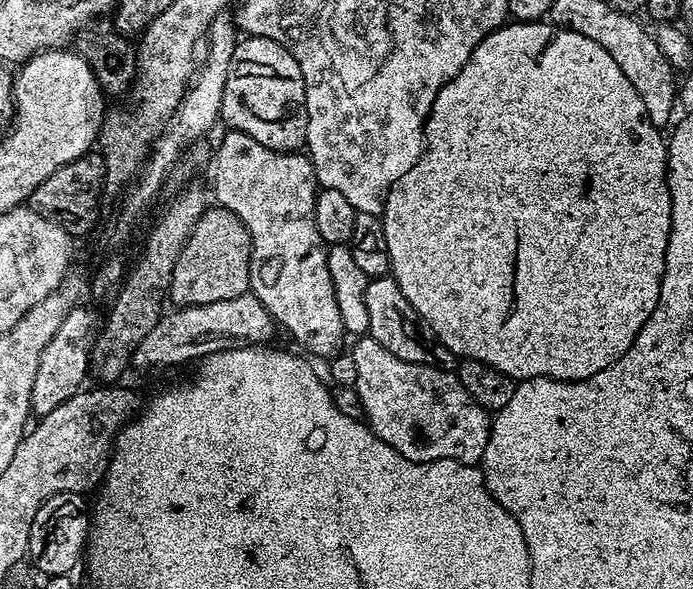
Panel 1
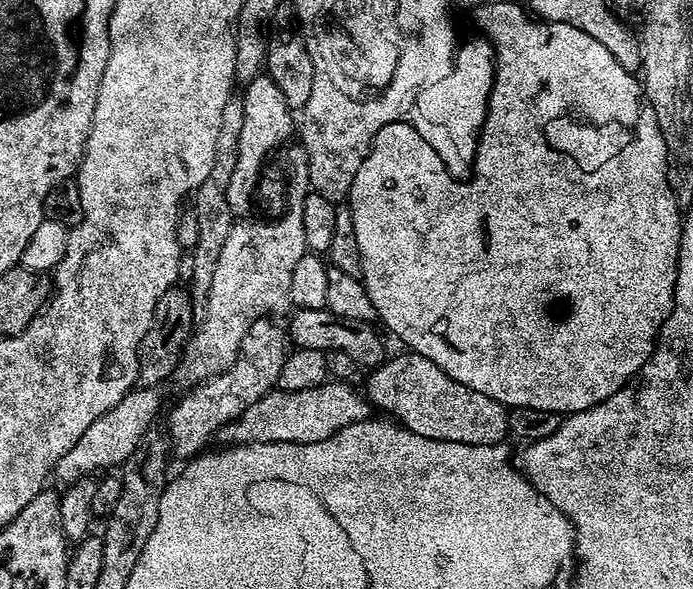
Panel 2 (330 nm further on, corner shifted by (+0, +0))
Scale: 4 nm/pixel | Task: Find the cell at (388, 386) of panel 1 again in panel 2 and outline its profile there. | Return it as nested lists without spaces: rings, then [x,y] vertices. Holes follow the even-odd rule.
[[[329,382],[320,388],[281,392],[273,390],[258,398],[254,406],[246,406],[238,418],[234,418],[218,433],[224,446],[241,444],[313,444],[331,440],[343,433],[346,426],[369,419],[369,401],[363,391],[355,392],[348,382]]]

